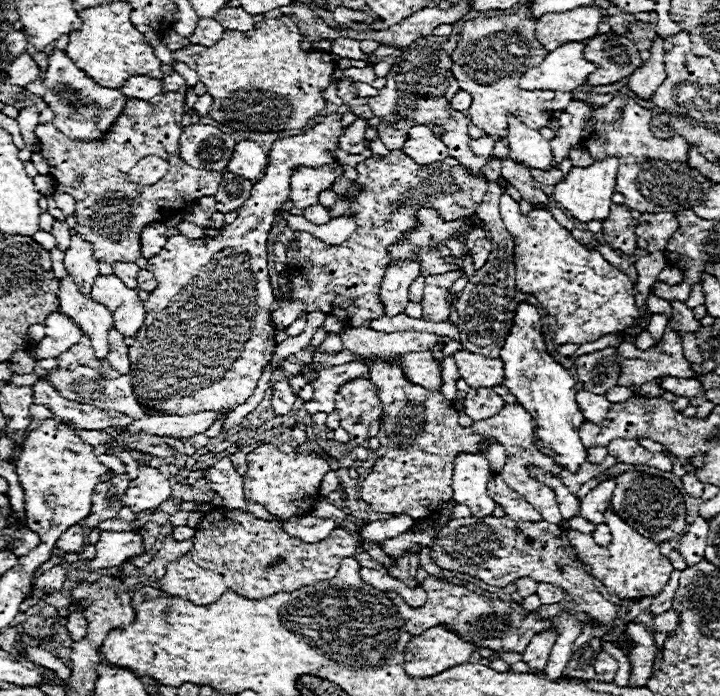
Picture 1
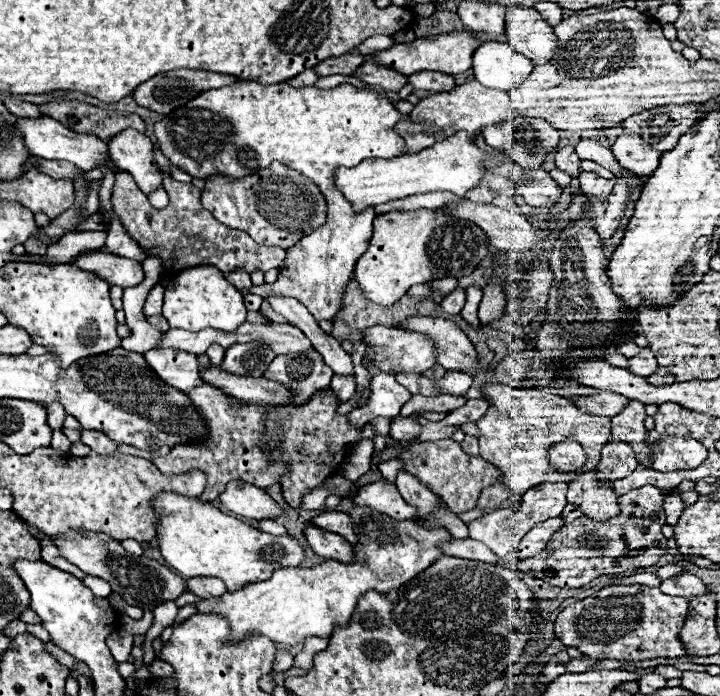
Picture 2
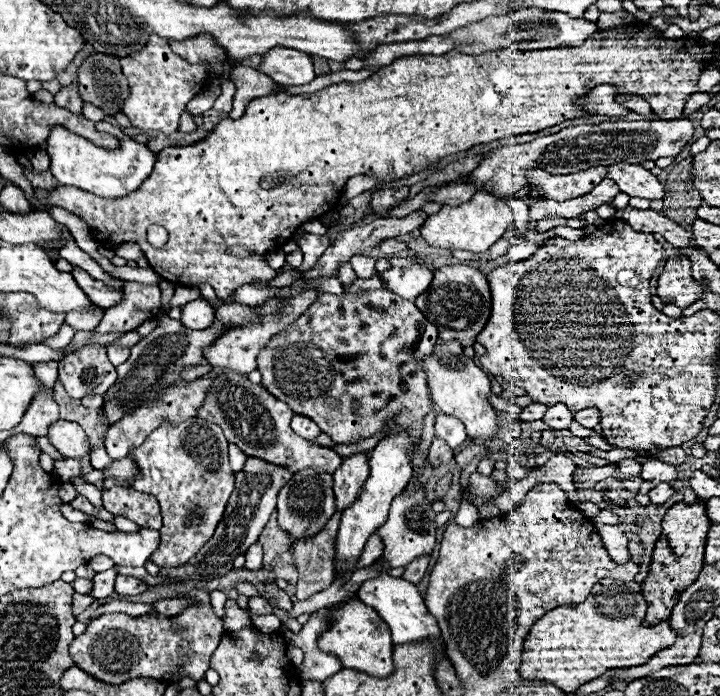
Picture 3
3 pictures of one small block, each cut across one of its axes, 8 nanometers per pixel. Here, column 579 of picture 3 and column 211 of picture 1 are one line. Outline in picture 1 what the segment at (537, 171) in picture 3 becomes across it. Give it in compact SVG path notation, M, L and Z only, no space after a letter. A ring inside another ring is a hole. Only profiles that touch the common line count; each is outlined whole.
M164 92L160 96L154 96L152 100L128 100L128 108L124 110L124 116L120 116L120 124L116 124L116 128L112 128L102 140L96 140L96 142L70 140L52 122L36 126L36 136L40 140L40 154L50 164L50 176L56 182L56 190L68 192L76 200L74 230L76 234L80 234L80 238L94 244L94 256L98 262L106 262L106 264L136 262L142 256L140 234L148 224L164 222L166 218L170 218L166 216L166 212L182 210L198 202L200 198L214 196L218 192L222 182L222 172L198 170L188 166L180 158L178 148L180 148L180 134L182 134L180 120L184 116L184 100L186 100L186 94L164 94ZM144 156L160 156L170 164L166 176L152 186L132 184L128 180L130 168Z

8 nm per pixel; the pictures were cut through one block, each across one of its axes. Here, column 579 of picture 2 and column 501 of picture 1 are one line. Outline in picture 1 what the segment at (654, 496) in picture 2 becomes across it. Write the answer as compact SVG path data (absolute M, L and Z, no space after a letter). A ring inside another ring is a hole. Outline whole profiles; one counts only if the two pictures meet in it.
M458 518L450 520L452 526L444 526L438 534L430 554L434 564L444 570L474 576L490 586L504 588L514 584L514 580L530 576L536 582L548 582L564 588L568 596L586 612L592 620L606 626L614 626L618 618L618 606L608 602L592 584L592 576L582 568L578 556L574 554L564 530L550 522L514 522L504 518Z

